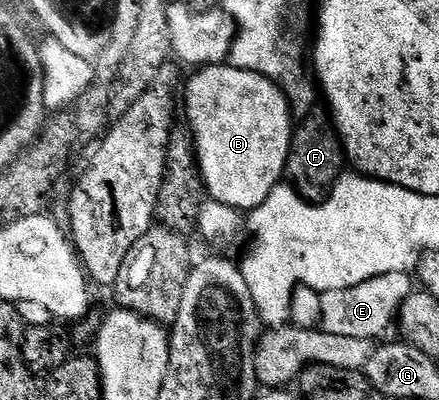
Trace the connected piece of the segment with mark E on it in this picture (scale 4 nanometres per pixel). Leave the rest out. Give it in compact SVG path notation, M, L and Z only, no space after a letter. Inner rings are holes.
M407 272L384 274L348 290L330 291L322 297L322 328L340 337L377 339L389 325L393 325L397 312L414 290L413 277Z

